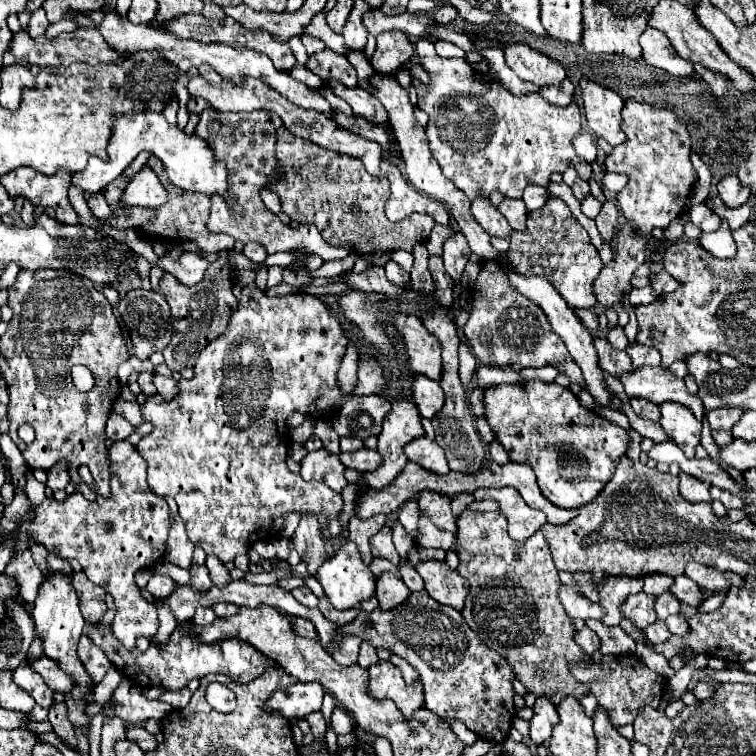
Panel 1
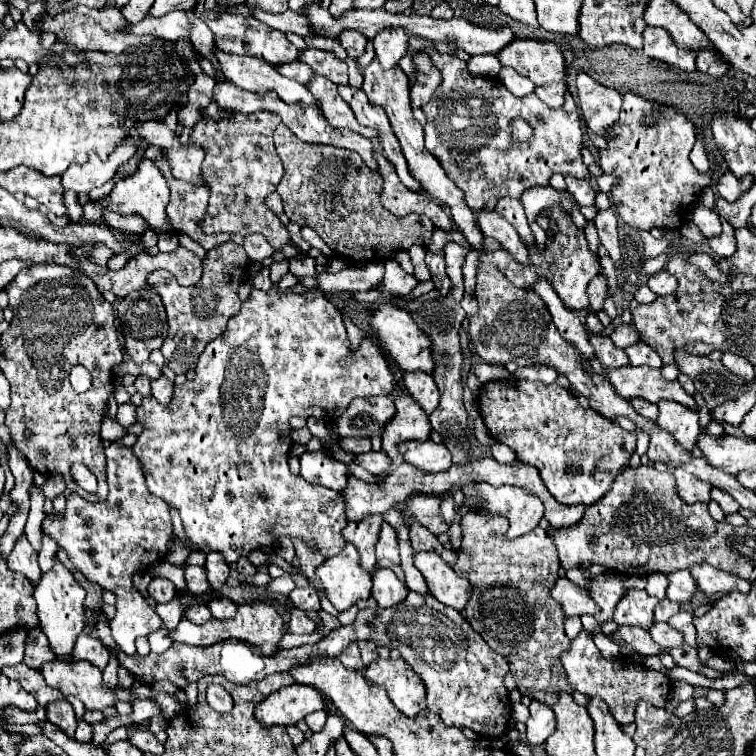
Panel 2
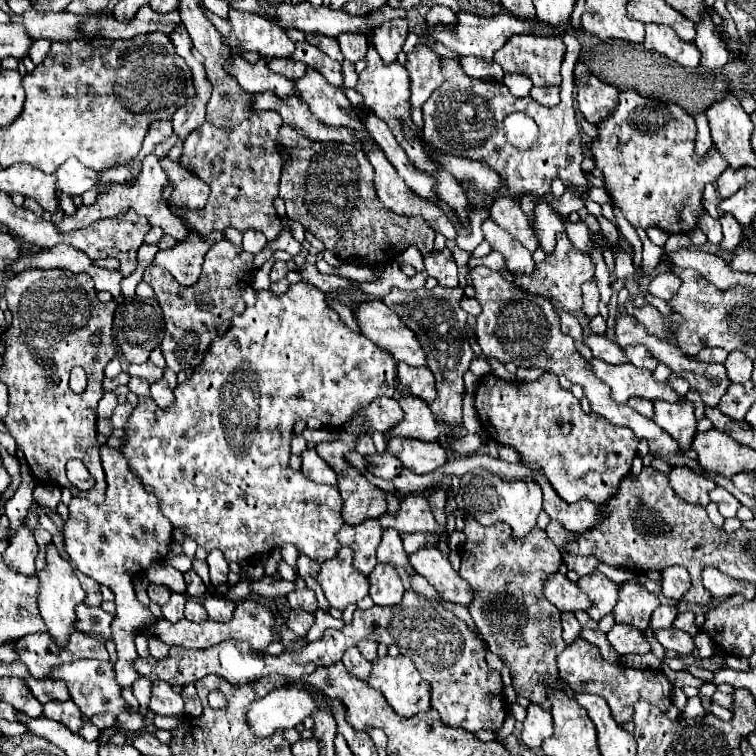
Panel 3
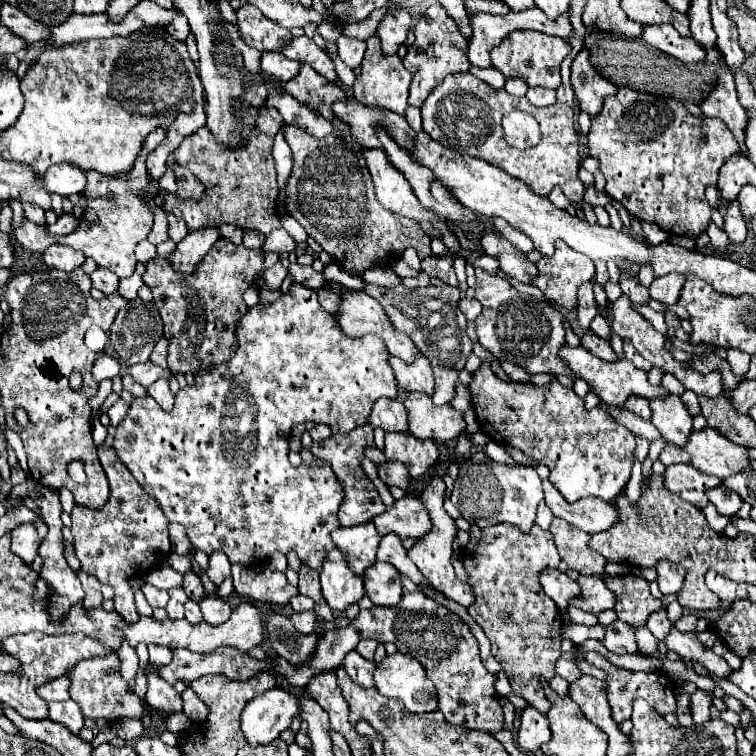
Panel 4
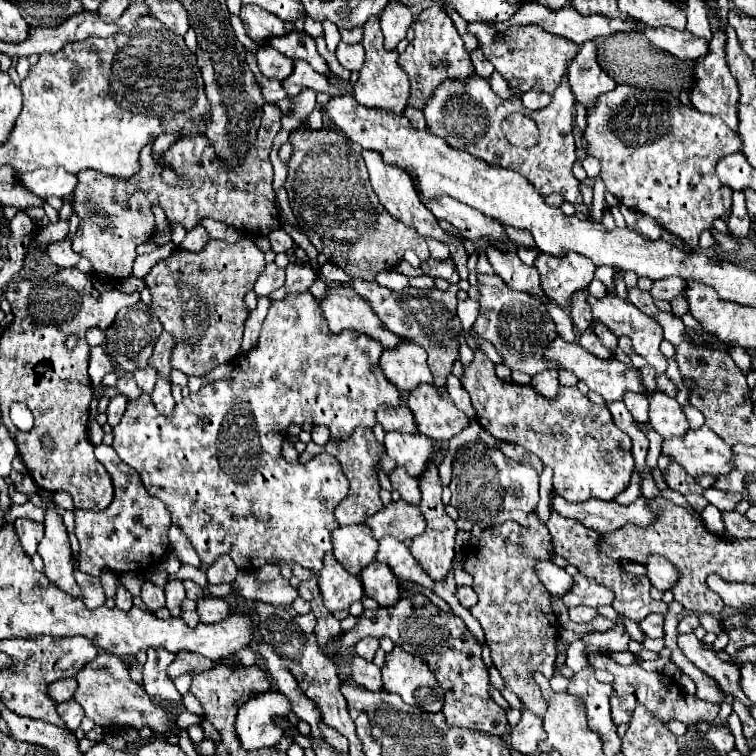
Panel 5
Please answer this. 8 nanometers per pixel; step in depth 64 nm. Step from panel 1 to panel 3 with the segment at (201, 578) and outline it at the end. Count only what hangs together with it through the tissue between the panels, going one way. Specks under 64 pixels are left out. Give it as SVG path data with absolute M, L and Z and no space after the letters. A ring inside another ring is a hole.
M188 570L184 574L184 580L186 580L186 596L188 598L194 598L194 600L202 600L208 592L208 586L200 580L200 576L194 572L194 570Z

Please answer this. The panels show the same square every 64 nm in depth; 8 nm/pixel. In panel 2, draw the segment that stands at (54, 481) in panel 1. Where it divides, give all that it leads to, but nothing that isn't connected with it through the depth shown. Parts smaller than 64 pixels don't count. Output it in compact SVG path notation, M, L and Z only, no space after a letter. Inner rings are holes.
M50 476L50 478L40 486L44 498L48 498L48 500L54 500L56 496L60 496L60 494L64 492L64 488L66 488L66 484L64 484L64 480L60 480L60 476Z

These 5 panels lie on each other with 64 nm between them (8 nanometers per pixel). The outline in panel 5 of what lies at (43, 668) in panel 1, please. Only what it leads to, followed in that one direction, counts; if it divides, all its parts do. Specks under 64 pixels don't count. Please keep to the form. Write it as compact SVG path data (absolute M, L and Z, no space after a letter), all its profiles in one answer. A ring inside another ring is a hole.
M100 652L96 660L88 662L84 670L80 670L78 680L78 690L76 690L76 702L84 708L86 716L102 726L104 730L118 730L118 728L136 728L140 730L142 726L148 726L156 734L168 734L172 728L170 722L170 712L166 706L154 702L146 690L142 688L140 682L134 682L130 678L128 666L124 664L122 658L112 656L108 652Z

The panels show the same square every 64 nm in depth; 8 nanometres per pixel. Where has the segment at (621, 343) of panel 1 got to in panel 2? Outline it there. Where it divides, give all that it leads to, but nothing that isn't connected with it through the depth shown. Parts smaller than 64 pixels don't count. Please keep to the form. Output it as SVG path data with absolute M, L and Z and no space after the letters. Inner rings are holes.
M624 322L624 324L616 326L616 330L610 334L610 338L618 348L628 348L628 346L640 342L640 332L636 330L636 326L632 322Z

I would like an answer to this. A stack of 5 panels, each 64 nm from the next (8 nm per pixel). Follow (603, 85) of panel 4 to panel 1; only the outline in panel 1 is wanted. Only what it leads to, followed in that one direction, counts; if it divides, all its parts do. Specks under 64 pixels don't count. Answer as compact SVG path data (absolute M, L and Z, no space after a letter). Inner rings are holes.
M580 78L578 84L590 130L612 146L622 144L624 132L620 130L620 110L624 100L614 90L604 88L588 78Z

